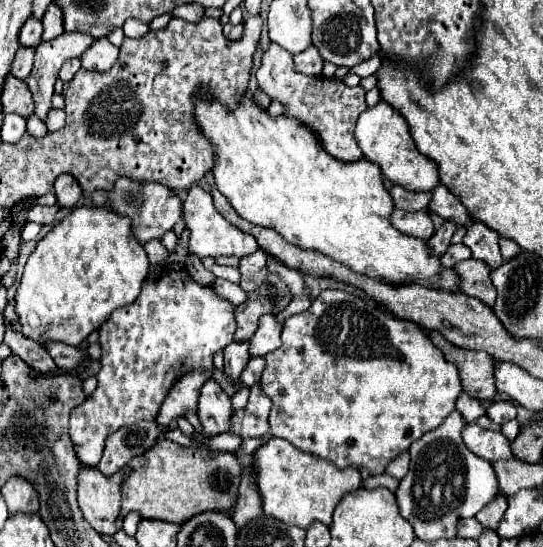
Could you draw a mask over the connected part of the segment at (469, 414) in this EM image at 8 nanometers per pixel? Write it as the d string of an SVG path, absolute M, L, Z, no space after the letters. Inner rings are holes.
M462 393L462 395L458 397L456 409L462 413L462 417L464 417L468 423L470 423L470 421L476 421L480 415L486 413L486 411L482 409L482 405L480 405L476 399L472 399L470 395L466 395L466 393Z

